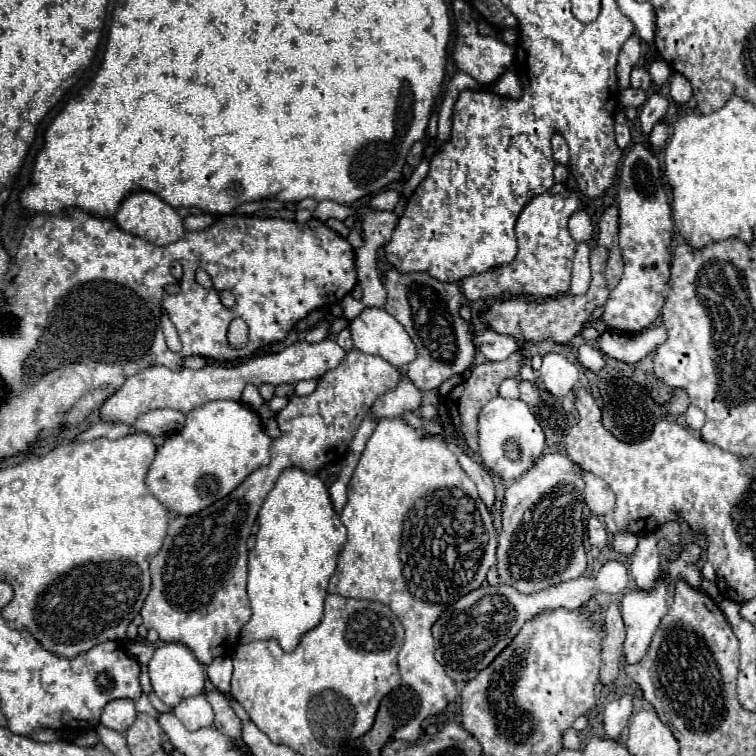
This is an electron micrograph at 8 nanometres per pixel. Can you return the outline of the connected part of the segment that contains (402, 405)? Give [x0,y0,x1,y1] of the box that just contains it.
[372,372,422,418]

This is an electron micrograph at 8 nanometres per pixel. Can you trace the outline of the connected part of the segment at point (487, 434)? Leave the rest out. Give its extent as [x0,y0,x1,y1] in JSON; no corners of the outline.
[480,398,544,480]

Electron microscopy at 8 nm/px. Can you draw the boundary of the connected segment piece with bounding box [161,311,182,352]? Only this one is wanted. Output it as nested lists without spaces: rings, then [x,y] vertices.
[[[165,311],[162,312],[161,316],[161,328],[169,350],[173,352],[180,352],[182,349],[181,341],[177,334],[176,328],[174,327]]]

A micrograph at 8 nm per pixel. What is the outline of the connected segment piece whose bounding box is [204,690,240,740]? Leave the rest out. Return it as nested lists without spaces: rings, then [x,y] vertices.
[[[212,690],[212,692],[204,692],[204,698],[210,702],[212,710],[214,710],[214,728],[220,730],[222,734],[240,740],[240,720],[234,714],[234,710],[230,708],[228,700],[224,694]]]

